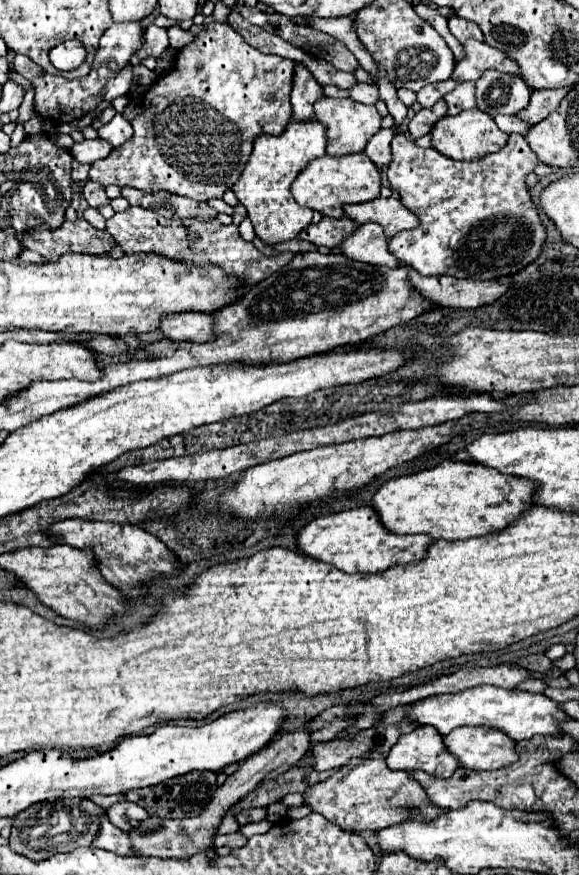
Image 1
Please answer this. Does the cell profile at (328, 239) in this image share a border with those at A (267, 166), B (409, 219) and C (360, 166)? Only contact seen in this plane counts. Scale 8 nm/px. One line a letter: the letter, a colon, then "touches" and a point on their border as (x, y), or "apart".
A: touches (303, 228)
B: touches (351, 219)
C: touches (334, 217)

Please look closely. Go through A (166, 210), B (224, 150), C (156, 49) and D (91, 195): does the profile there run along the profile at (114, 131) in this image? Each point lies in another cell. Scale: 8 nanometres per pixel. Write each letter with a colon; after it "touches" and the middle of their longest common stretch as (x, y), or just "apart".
A: apart
B: touches (128, 139)
C: apart
D: apart

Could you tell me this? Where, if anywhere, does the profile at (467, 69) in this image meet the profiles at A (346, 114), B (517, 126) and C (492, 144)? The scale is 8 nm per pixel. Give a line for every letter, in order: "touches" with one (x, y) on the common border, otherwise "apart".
A: apart
B: apart
C: apart

